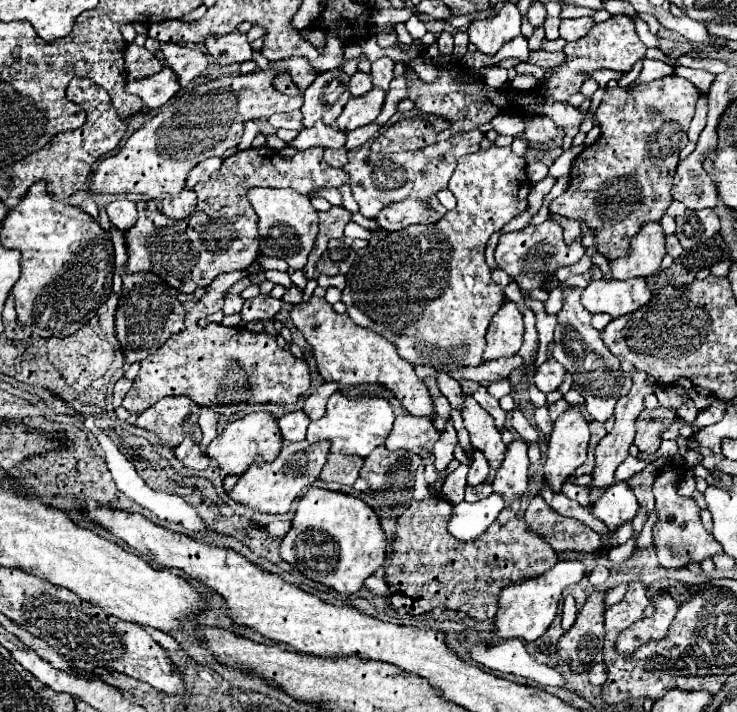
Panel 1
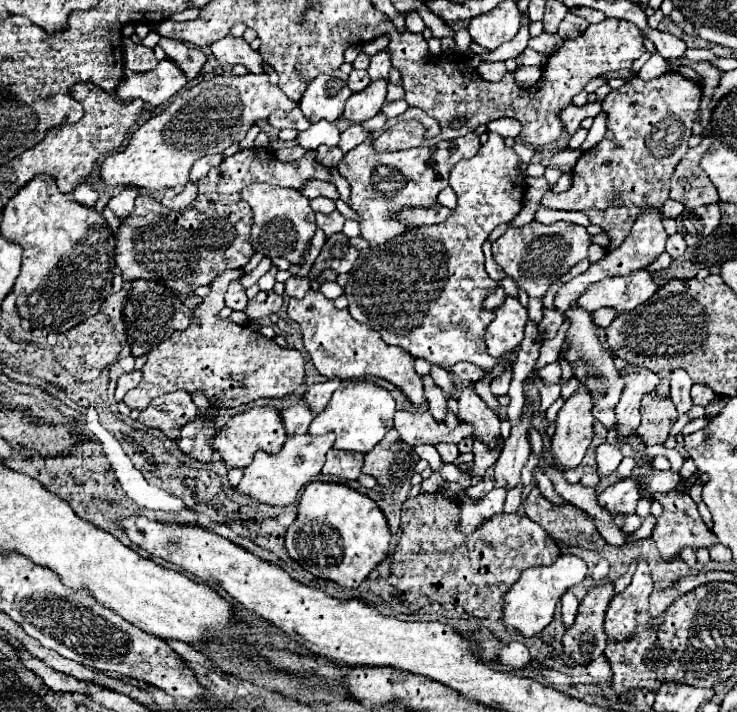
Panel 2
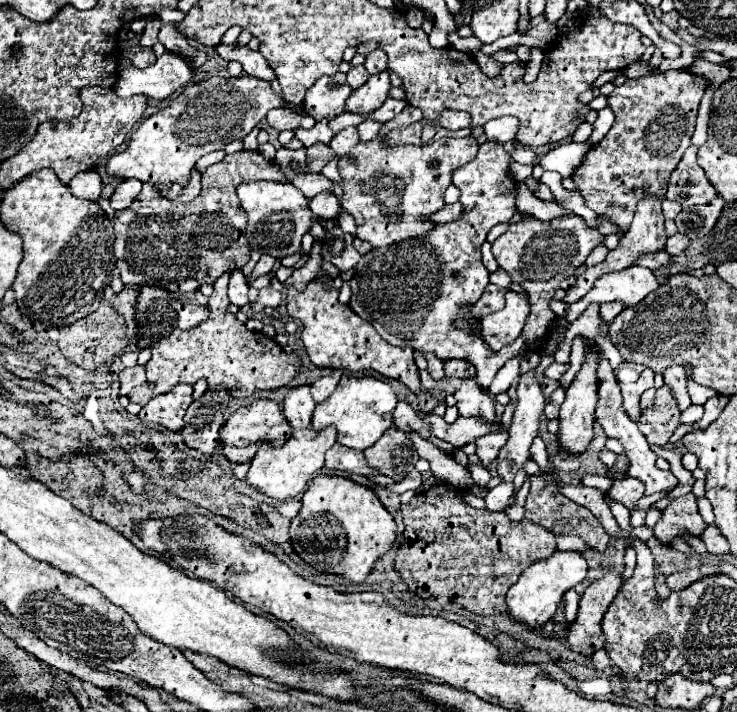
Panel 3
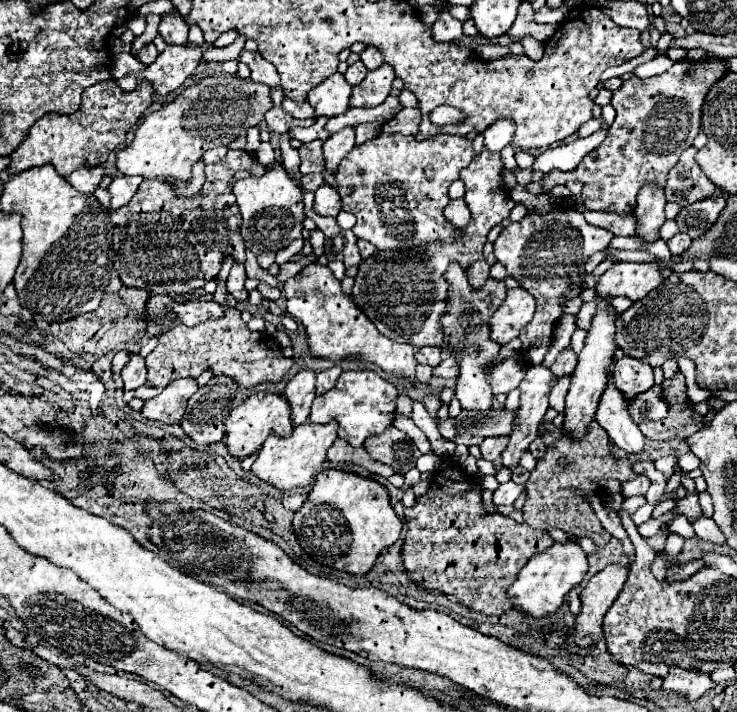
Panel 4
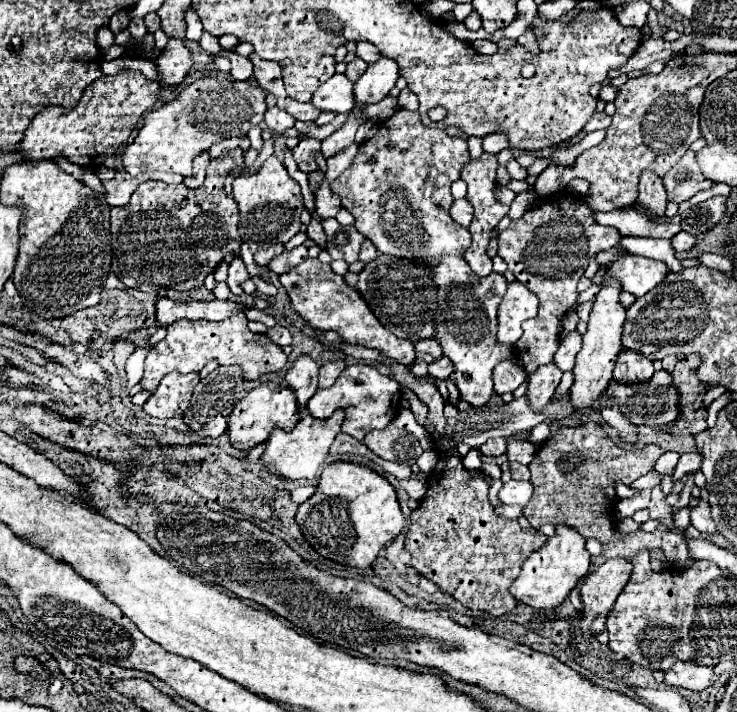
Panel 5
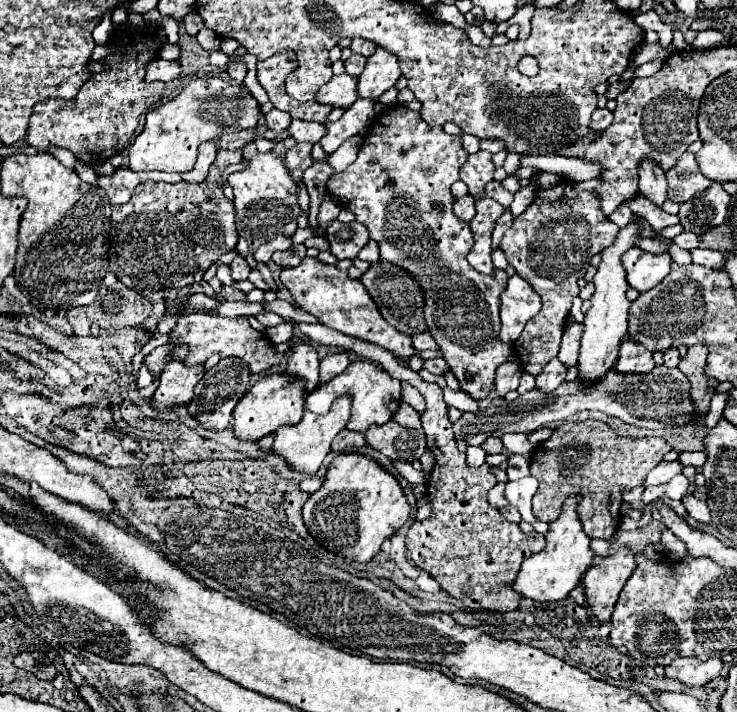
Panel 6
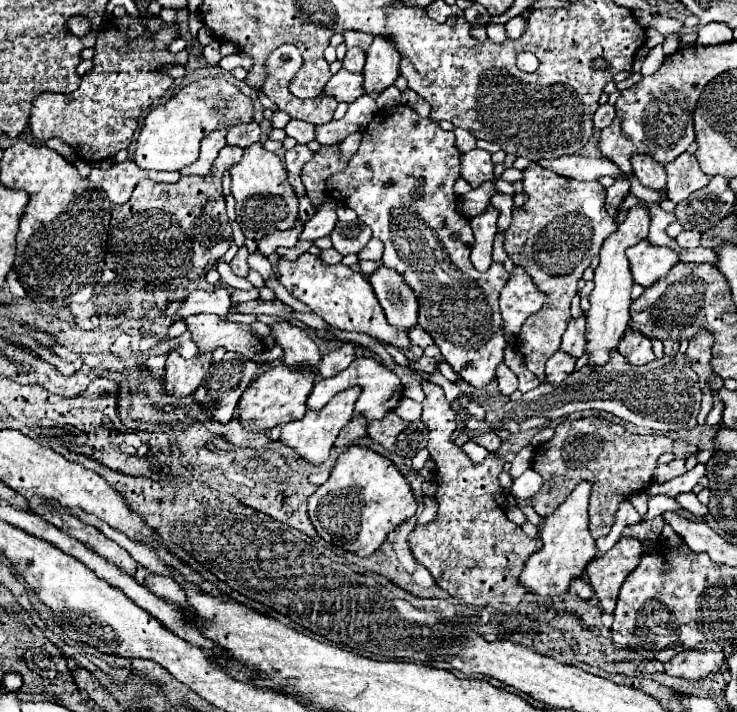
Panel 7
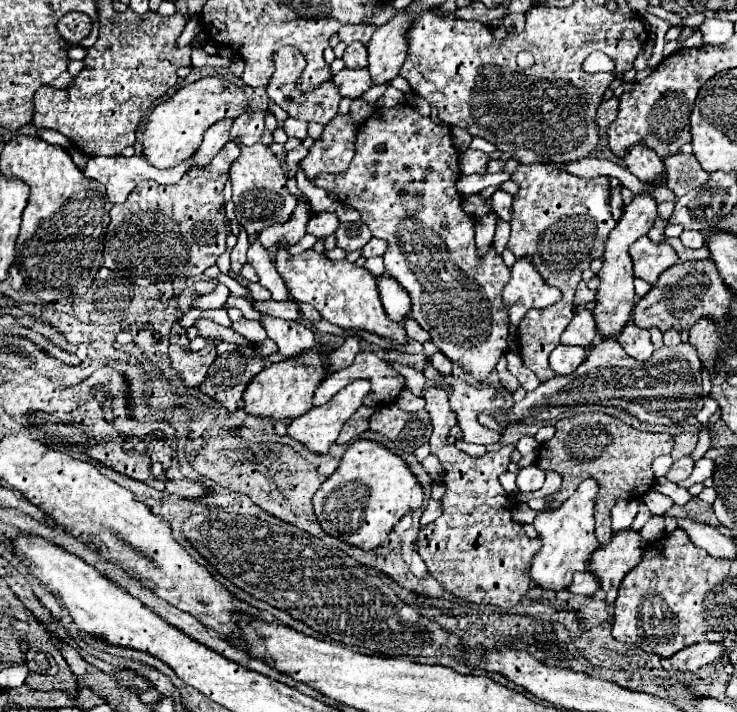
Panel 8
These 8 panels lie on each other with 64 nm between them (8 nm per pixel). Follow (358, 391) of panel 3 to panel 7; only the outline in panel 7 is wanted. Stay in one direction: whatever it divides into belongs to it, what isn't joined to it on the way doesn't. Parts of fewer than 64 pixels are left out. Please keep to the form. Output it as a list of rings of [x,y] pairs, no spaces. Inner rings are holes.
[[[356,358],[338,376],[332,376],[332,378],[326,378],[326,380],[322,378],[322,380],[316,382],[316,388],[312,390],[312,394],[308,398],[308,408],[310,410],[320,410],[320,408],[324,408],[328,404],[328,400],[334,394],[338,394],[338,392],[342,392],[342,390],[346,390],[350,386],[356,386],[356,384],[362,386],[362,394],[360,394],[360,398],[356,402],[356,410],[354,412],[366,416],[368,422],[370,420],[376,420],[376,418],[384,418],[384,414],[390,412],[390,410],[394,410],[398,406],[400,398],[402,398],[402,382],[400,382],[400,378],[392,370],[388,370],[376,358]]]

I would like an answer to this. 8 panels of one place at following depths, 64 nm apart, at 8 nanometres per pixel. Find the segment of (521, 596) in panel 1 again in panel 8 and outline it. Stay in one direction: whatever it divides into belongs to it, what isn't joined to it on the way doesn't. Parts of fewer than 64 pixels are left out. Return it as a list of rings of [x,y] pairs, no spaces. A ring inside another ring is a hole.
[[[586,478],[576,492],[558,508],[548,512],[540,512],[534,520],[534,528],[542,538],[542,548],[532,560],[530,578],[542,588],[562,590],[570,584],[574,572],[586,570],[590,554],[600,546],[594,536],[594,504],[598,494],[598,482],[594,478]]]

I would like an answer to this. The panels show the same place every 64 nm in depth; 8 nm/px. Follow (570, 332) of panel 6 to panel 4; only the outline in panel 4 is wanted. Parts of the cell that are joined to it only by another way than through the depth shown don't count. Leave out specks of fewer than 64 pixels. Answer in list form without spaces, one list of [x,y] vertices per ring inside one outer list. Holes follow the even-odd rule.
[[[568,346],[568,348],[564,348],[564,350],[558,354],[556,362],[552,364],[552,372],[556,372],[556,376],[572,374],[572,372],[574,372],[574,366],[576,366],[576,360],[578,360],[576,352],[572,350],[572,346]]]

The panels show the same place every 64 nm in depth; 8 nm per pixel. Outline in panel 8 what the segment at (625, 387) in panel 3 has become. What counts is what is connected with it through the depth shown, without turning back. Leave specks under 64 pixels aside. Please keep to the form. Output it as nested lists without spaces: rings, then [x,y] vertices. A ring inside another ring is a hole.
[[[632,320],[622,328],[622,332],[618,336],[618,342],[636,360],[646,360],[654,352],[654,346],[652,346],[648,330],[638,328]]]

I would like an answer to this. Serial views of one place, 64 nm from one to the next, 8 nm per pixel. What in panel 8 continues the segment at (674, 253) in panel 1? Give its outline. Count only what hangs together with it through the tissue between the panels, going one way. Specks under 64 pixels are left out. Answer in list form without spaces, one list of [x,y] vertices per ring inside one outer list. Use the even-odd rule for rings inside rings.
[[[684,230],[680,240],[686,248],[702,248],[704,246],[704,236],[700,232],[694,232],[694,230]]]

